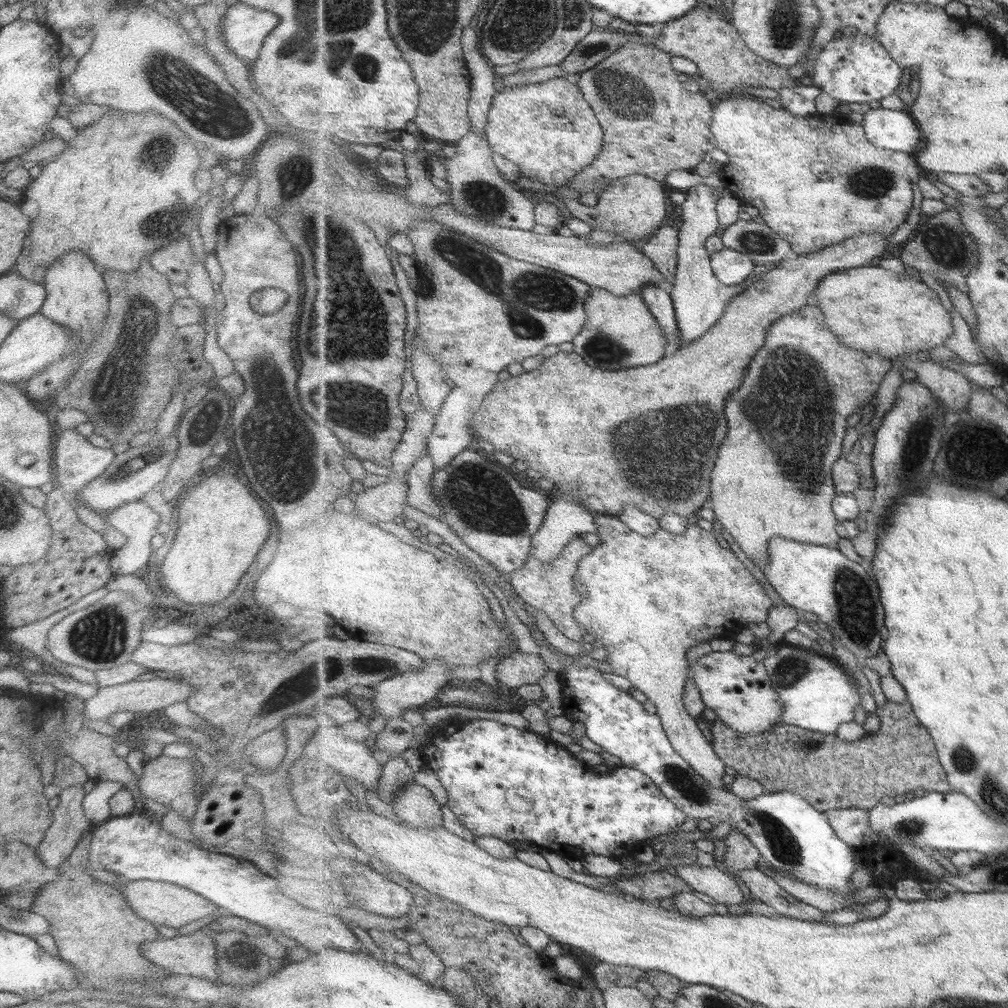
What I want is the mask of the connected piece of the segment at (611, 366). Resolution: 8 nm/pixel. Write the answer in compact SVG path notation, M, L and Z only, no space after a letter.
M593 286L588 292L585 308L588 319L574 340L574 351L589 366L618 371L657 364L665 356L670 342L660 320L652 313L641 292L617 296L609 289Z

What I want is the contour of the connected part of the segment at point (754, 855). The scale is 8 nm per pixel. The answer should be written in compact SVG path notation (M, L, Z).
M733 831L725 839L726 852L723 865L735 876L735 880L746 890L746 884L738 876L738 870L748 868L757 869L758 862L763 860L760 850L753 844L747 835Z

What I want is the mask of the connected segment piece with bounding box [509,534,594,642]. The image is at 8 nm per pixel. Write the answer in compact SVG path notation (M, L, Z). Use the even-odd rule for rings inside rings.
M578 534L561 553L559 559L555 559L551 563L541 563L541 561L530 557L525 567L517 570L513 574L509 574L511 576L511 584L518 593L518 596L533 608L543 611L567 638L575 642L583 642L581 636L585 636L588 632L574 617L575 607L582 599L576 589L574 578L577 576L581 558L589 555L589 552L593 549L593 547L583 541L581 534Z

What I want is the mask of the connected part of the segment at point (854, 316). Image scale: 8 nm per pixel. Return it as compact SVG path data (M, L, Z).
M876 263L859 268L849 268L826 276L820 282L812 297L813 303L825 313L832 331L846 344L854 349L865 348L869 352L882 353L891 360L901 355L914 356L916 352L930 351L937 345L944 345L954 333L951 314L939 300L933 288L923 284L919 276L911 271L893 272L881 268Z

